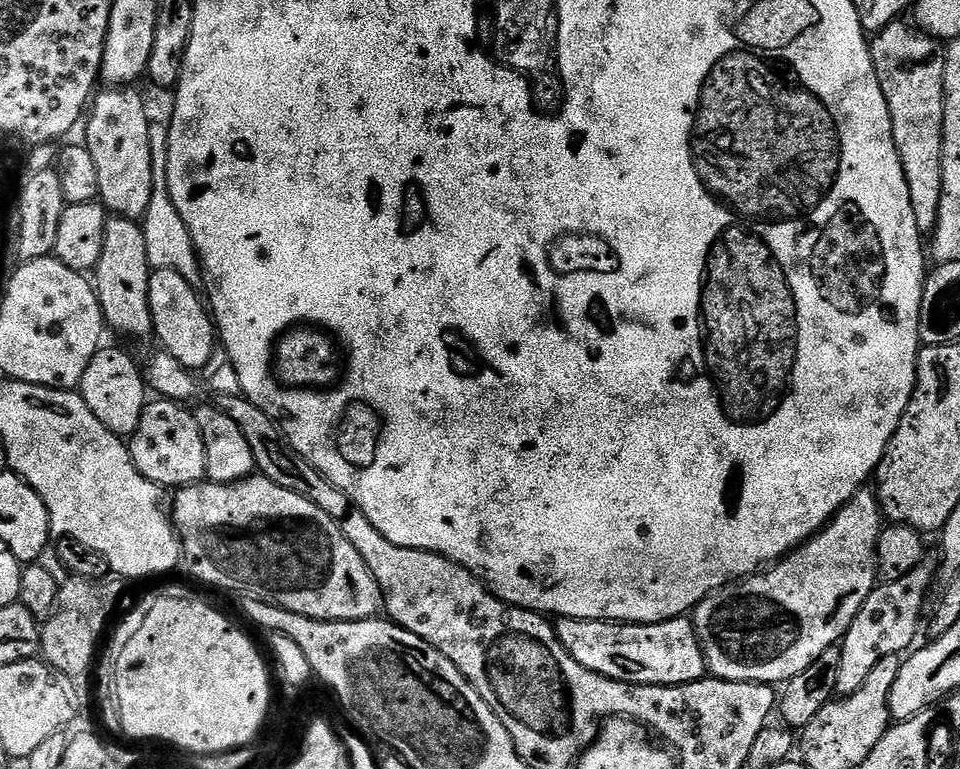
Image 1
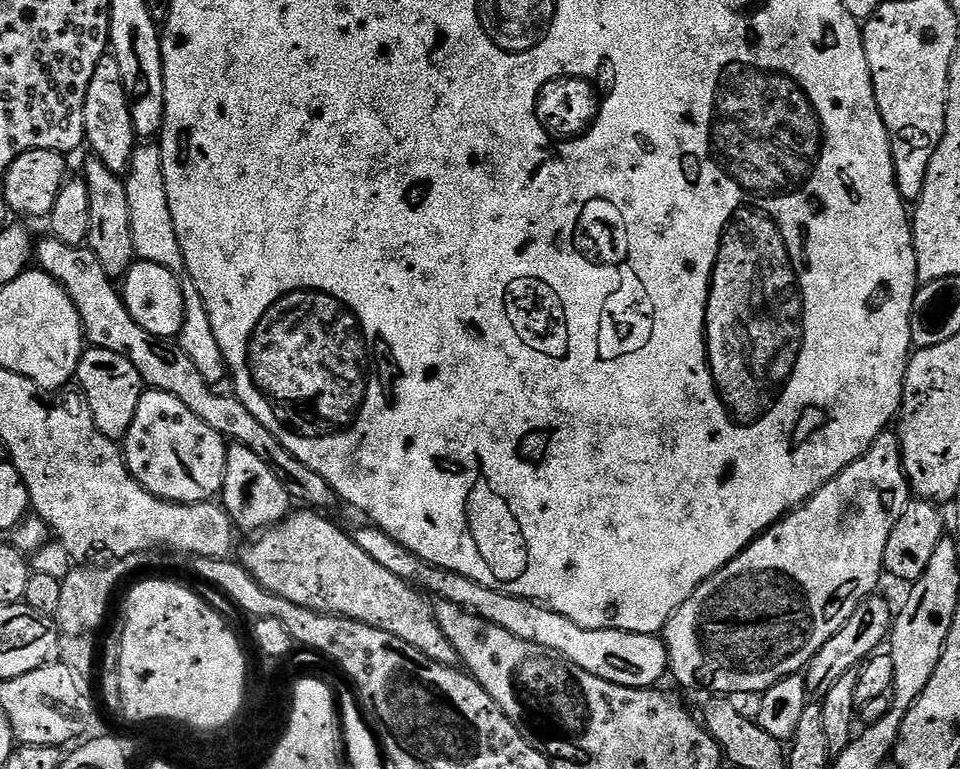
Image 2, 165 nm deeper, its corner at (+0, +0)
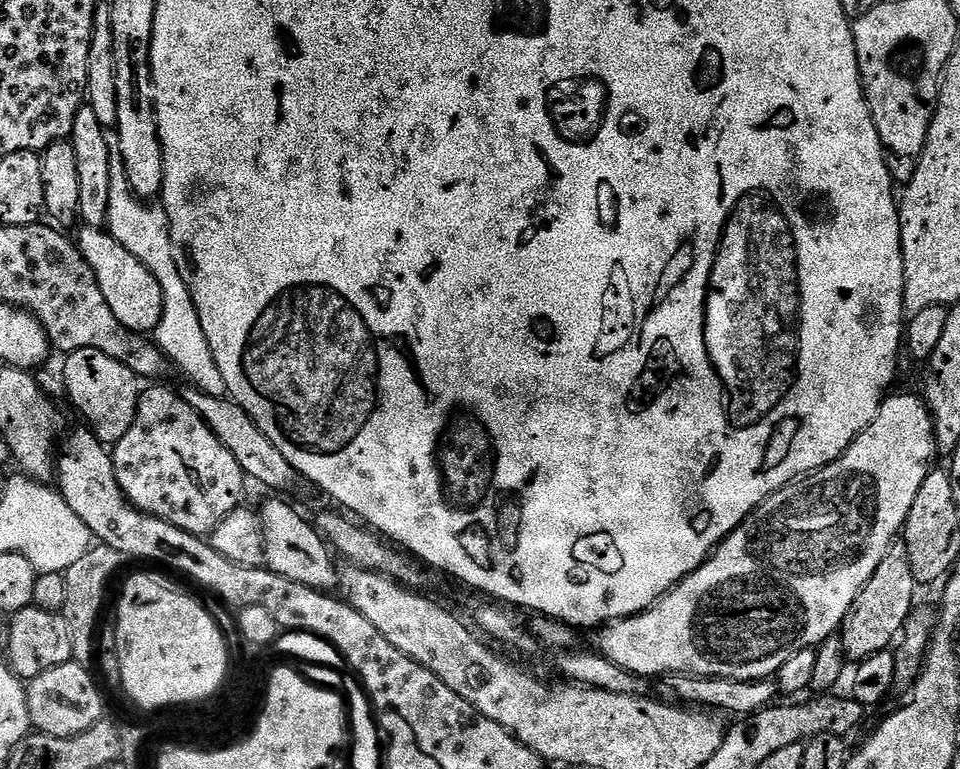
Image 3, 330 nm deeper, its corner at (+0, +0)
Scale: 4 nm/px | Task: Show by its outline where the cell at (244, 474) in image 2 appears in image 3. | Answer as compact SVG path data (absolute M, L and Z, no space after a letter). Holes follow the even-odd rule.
M272 498L264 505L259 505L260 521L264 531L264 562L274 574L282 574L282 578L290 578L290 582L298 582L302 586L317 588L319 592L331 593L338 584L338 564L332 561L333 549L327 540L320 535L320 529L311 519L307 520L292 504L287 504L287 499Z

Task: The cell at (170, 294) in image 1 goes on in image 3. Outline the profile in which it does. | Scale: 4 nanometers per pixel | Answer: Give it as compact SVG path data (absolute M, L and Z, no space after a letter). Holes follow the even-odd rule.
M81 227L78 243L80 253L90 262L90 270L98 278L98 286L102 286L102 294L110 310L114 310L114 318L129 332L141 334L155 333L158 322L162 322L162 286L158 286L158 278L126 250L104 228Z

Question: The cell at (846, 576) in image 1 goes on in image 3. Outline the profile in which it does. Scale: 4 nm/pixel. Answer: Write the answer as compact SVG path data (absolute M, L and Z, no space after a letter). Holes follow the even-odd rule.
M889 395L878 410L878 418L874 418L874 422L870 422L870 426L866 426L866 430L858 434L858 438L835 462L819 468L811 476L793 480L782 490L762 501L752 511L751 516L746 517L722 543L716 546L715 552L704 561L701 568L694 570L684 580L678 581L664 597L650 605L645 612L603 625L598 632L600 655L614 662L619 668L625 668L628 672L645 678L653 678L652 676L664 678L669 674L717 676L723 680L767 680L775 677L782 662L788 661L793 654L798 654L798 650L816 648L823 640L829 640L839 633L850 606L854 606L858 594L866 586L866 582L870 582L874 570L878 570L878 562L886 558L888 547L897 543L898 537L903 533L904 523L910 514L910 506L914 506L914 498L918 498L922 482L926 482L929 472L933 471L932 459L935 456L938 456L936 434L932 431L932 413L928 411L927 404L919 395Z

